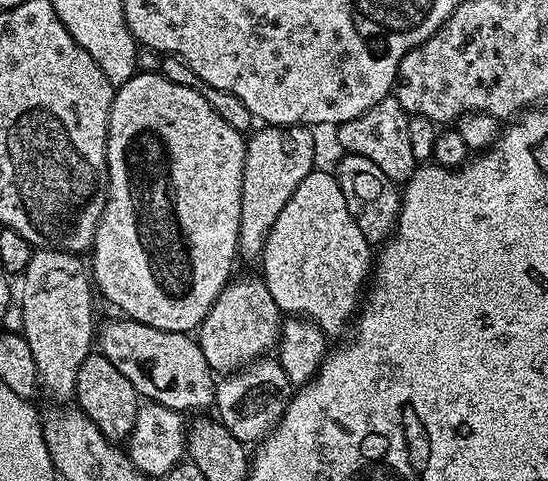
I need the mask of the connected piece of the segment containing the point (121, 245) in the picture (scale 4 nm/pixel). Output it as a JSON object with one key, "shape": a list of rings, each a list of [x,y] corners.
{"shape":[[[137,72],[136,76],[115,90],[108,120],[108,198],[90,250],[90,273],[99,296],[101,293],[110,304],[117,305],[127,320],[171,333],[191,334],[199,330],[214,299],[218,299],[218,295],[228,286],[233,276],[232,264],[238,261],[236,244],[240,234],[245,144],[245,134],[234,131],[234,127],[230,127],[230,123],[226,123],[226,119],[222,119],[222,115],[218,115],[218,111],[214,111],[214,107],[210,107],[210,103],[202,99],[202,95],[198,95],[198,91],[190,91],[190,87],[170,83],[170,79],[166,79],[161,72]]]}

